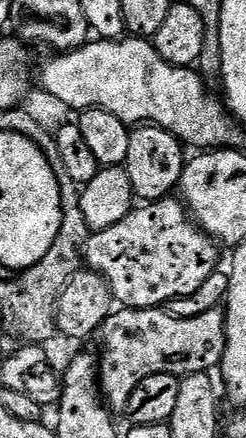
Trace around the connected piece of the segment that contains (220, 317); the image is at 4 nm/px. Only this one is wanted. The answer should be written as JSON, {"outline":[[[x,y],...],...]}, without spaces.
{"outline":[[[119,307],[103,321],[96,333],[97,340],[102,347],[102,353],[96,356],[98,387],[105,403],[115,413],[122,414],[132,390],[144,378],[152,378],[152,374],[167,372],[181,378],[189,372],[217,369],[226,345],[226,314],[216,307],[192,318],[176,318],[162,308]]]}

